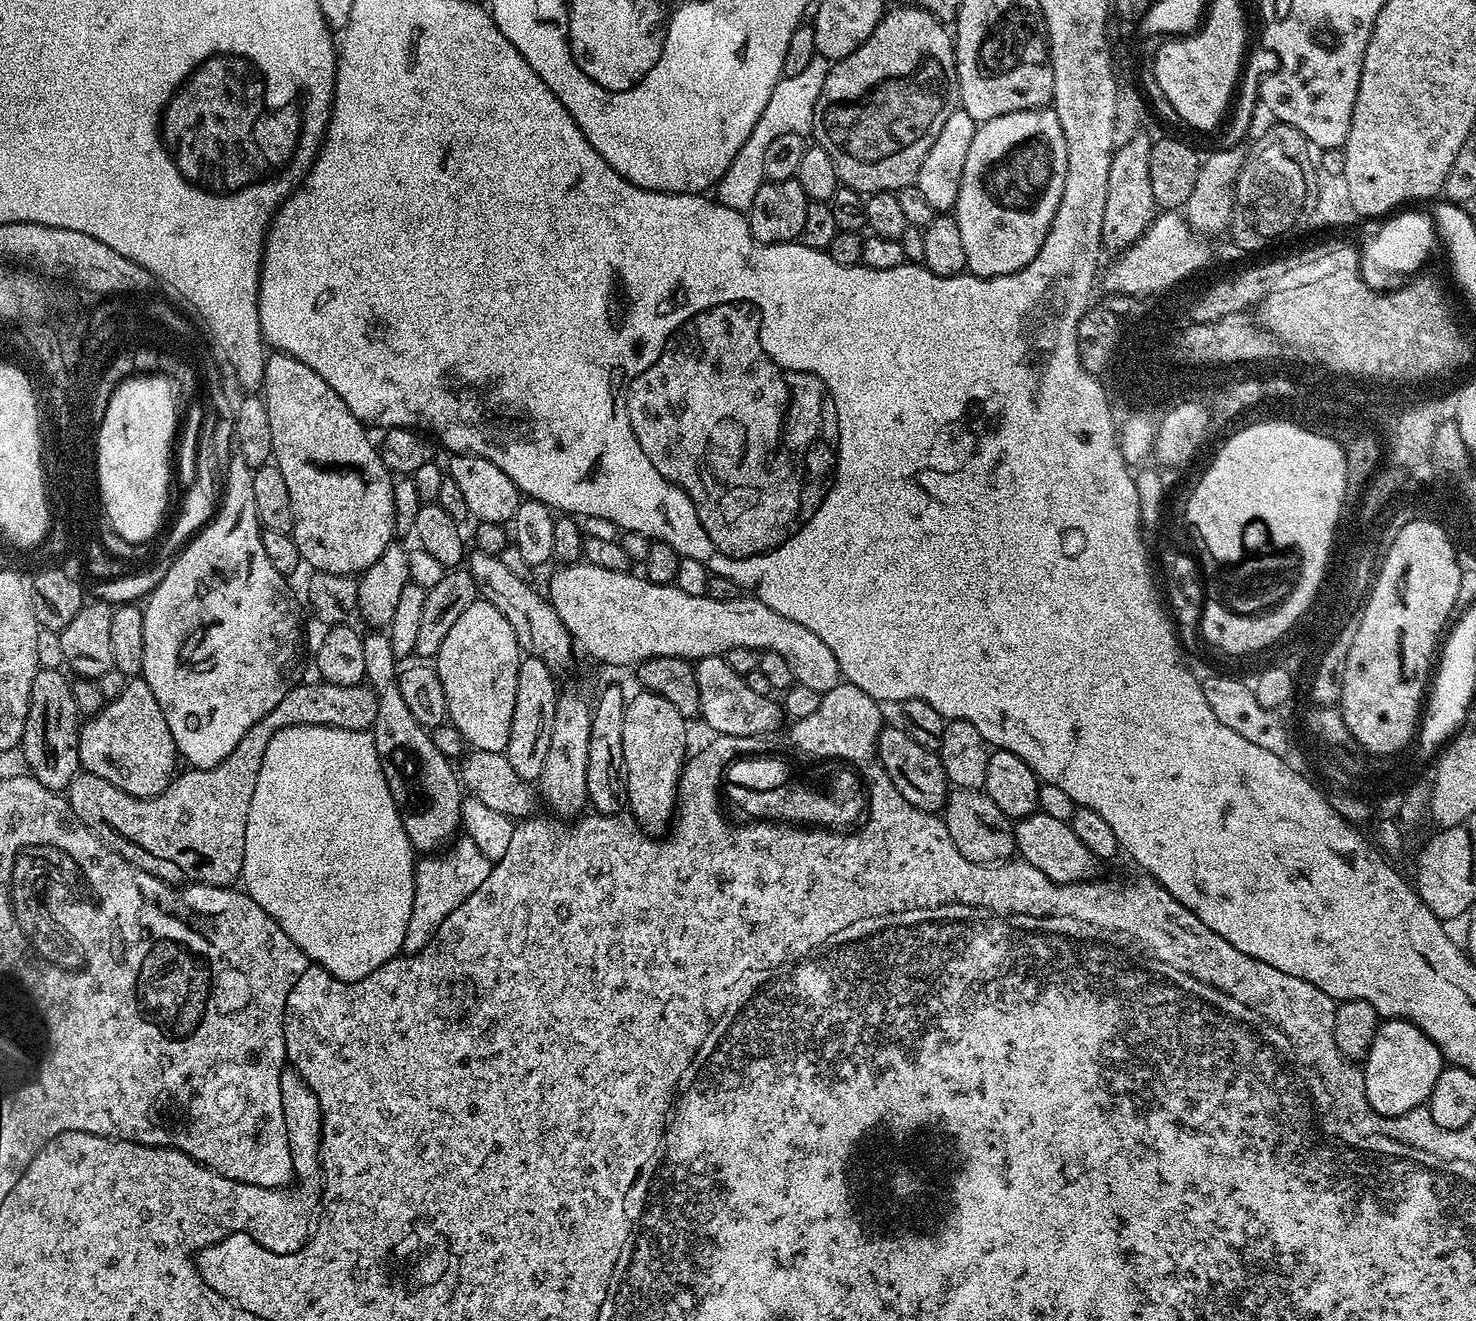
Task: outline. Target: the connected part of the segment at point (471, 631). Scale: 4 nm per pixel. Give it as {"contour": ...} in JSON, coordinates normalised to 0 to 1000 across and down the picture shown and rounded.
{"contour":[[[326,453],[310,465],[295,491],[294,505],[302,525],[303,544],[312,553],[315,564],[322,569],[341,569],[343,567],[353,499],[354,493],[346,471]]]}

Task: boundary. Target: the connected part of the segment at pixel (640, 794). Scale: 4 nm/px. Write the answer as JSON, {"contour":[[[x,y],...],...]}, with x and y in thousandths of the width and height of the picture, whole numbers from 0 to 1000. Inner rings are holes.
{"contour":[[[436,522],[432,525],[429,530],[428,528],[423,532],[421,544],[423,598],[425,600],[424,612],[434,627],[444,630],[456,620],[459,611],[461,585],[467,569],[466,551],[463,549],[465,548],[464,542],[459,540],[451,528]]]}

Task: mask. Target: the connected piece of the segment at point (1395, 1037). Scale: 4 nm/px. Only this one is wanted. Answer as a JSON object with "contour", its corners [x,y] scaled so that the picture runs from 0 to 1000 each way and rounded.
{"contour":[[[940,771],[933,777],[923,808],[925,831],[928,834],[928,837],[937,845],[949,845],[967,836],[967,829],[972,825],[972,819],[974,819],[974,813],[980,808],[980,803],[976,799],[974,792],[972,792],[970,787],[961,776],[957,775],[956,772]]]}

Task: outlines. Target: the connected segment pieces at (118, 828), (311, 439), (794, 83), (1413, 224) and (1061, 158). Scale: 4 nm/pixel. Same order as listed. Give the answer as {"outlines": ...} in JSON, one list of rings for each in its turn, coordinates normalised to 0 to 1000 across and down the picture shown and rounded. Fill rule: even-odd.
{"outlines":[[[[213,516],[214,518],[203,518],[196,520],[195,525],[191,528],[191,531],[188,531],[188,534],[186,534],[186,537],[183,537],[182,542],[178,542],[172,550],[169,550],[169,553],[161,562],[160,567],[152,575],[149,578],[146,578],[144,581],[130,581],[127,584],[123,584],[121,586],[117,587],[114,591],[110,600],[108,600],[106,603],[96,604],[89,603],[84,597],[77,595],[75,592],[72,592],[72,589],[66,589],[63,584],[58,584],[56,583],[52,584],[51,589],[46,593],[45,597],[45,606],[50,613],[50,616],[56,623],[59,625],[66,635],[74,642],[75,645],[79,645],[85,651],[88,653],[92,657],[96,658],[99,662],[102,662],[103,665],[106,668],[112,666],[114,671],[124,671],[128,669],[139,669],[141,671],[148,671],[154,673],[155,671],[159,670],[163,665],[165,659],[165,641],[167,640],[167,622],[168,621],[168,614],[169,613],[169,604],[172,604],[172,595],[175,592],[175,583],[176,582],[176,575],[178,571],[180,569],[180,565],[183,562],[183,559],[190,551],[195,551],[197,548],[217,548],[218,550],[224,550],[224,551],[232,551],[233,553],[243,553],[248,554],[251,552],[252,547],[254,546],[254,540],[256,539],[256,527],[254,522],[250,520],[249,517],[246,518],[223,518],[222,516]]],[[[185,266],[180,272],[178,302],[180,307],[180,313],[183,313],[186,350],[190,355],[191,362],[194,362],[194,371],[196,371],[196,383],[199,389],[196,405],[203,417],[204,425],[207,428],[209,426],[209,431],[215,433],[223,433],[230,436],[245,435],[262,416],[263,413],[267,409],[267,406],[266,406],[266,393],[268,391],[268,379],[266,376],[267,360],[260,352],[260,347],[257,346],[257,338],[254,335],[252,337],[251,332],[247,328],[249,327],[248,322],[243,316],[240,316],[240,313],[237,313],[237,307],[234,307],[234,304],[232,304],[232,301],[229,298],[226,298],[226,295],[224,295],[224,292],[221,292],[221,289],[218,289],[218,286],[215,286],[215,283],[213,283],[213,280],[210,280],[210,277],[207,277],[207,274],[202,274],[202,271],[194,269],[192,266]]],[[[554,42],[549,47],[546,53],[540,58],[531,58],[524,65],[524,71],[522,71],[522,77],[519,77],[519,83],[514,89],[511,98],[508,98],[508,104],[497,117],[497,123],[492,129],[486,140],[486,151],[488,154],[495,156],[497,159],[506,161],[507,157],[511,153],[511,147],[519,138],[518,135],[517,121],[519,120],[519,113],[522,107],[530,101],[537,98],[547,98],[550,96],[551,80],[554,77],[554,71],[557,71],[557,62],[560,62],[562,46],[557,42]]],[[[950,159],[937,166],[935,170],[925,172],[923,176],[920,190],[922,208],[924,213],[936,220],[946,220],[955,210],[960,208],[973,185],[973,172],[968,161]]],[[[712,81],[679,86],[673,91],[666,92],[661,98],[660,107],[657,107],[657,117],[654,117],[654,126],[652,129],[652,141],[649,144],[649,153],[646,158],[649,174],[652,174],[652,186],[654,186],[655,205],[660,209],[681,209],[692,206],[707,185],[709,177],[715,164],[717,153],[720,150],[720,141],[722,141],[722,104],[720,101],[720,95],[717,92],[715,86]]]]}

